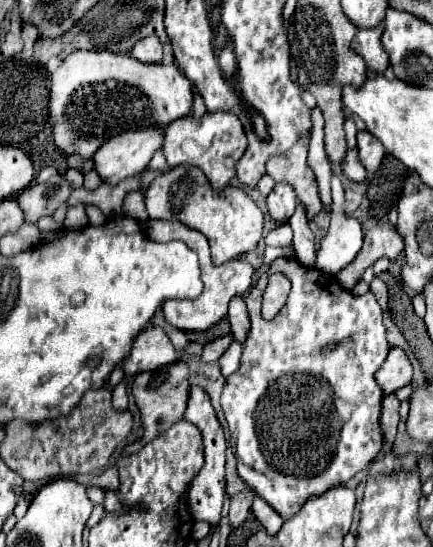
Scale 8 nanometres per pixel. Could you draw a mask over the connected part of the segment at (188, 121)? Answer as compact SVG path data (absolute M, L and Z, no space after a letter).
M221 112L206 113L201 118L194 118L192 114L182 116L166 126L164 138L166 140L164 140L162 152L166 154L168 164L198 166L216 192L230 186L230 180L236 176L236 164L246 150L246 134L238 116L226 116L226 120L221 120Z

